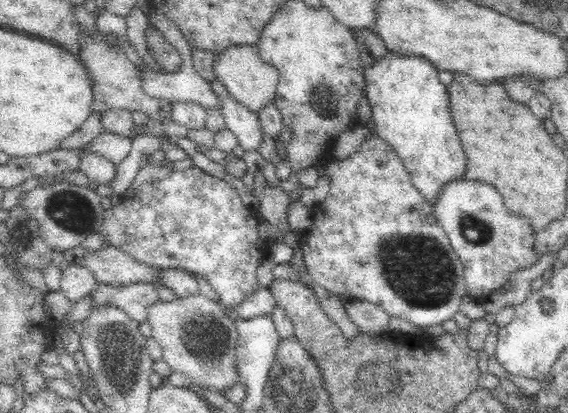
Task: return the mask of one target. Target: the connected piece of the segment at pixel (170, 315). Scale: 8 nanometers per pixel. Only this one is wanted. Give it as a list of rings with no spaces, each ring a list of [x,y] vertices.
[[[202,294],[188,297],[176,297],[171,302],[156,301],[148,307],[148,319],[153,338],[160,344],[159,355],[173,372],[181,372],[191,378],[194,388],[206,388],[221,395],[228,393],[232,386],[238,383],[238,368],[236,368],[235,350],[238,345],[238,322],[225,314],[221,303],[214,302]]]

